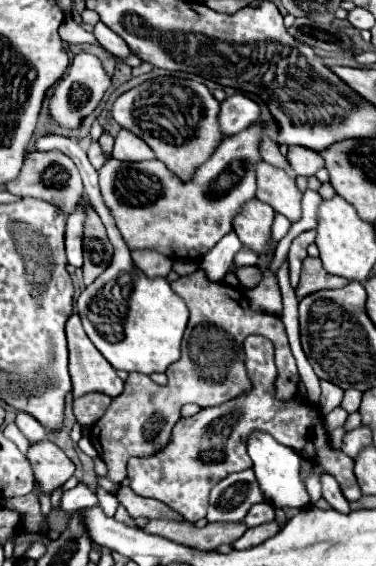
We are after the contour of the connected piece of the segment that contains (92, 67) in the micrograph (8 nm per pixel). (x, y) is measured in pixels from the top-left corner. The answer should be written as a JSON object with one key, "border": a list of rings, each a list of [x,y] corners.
{"border":[[[80,53],[72,59],[72,65],[68,67],[68,73],[56,83],[54,95],[50,99],[50,115],[54,117],[54,121],[58,121],[62,127],[78,127],[82,117],[90,115],[96,105],[100,103],[104,91],[110,85],[110,75],[104,73],[100,61],[94,55],[88,53]]]}

